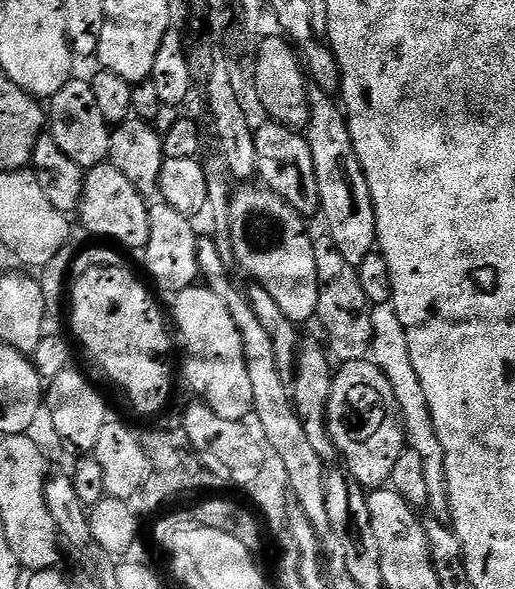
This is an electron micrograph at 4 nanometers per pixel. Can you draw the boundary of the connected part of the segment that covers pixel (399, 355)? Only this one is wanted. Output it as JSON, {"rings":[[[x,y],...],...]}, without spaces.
{"rings":[[[390,303],[371,306],[371,311],[372,352],[370,360],[372,364],[380,368],[382,375],[386,375],[394,391],[394,399],[398,399],[400,417],[404,421],[407,448],[418,451],[418,455],[422,455],[422,471],[426,475],[426,487],[430,490],[427,508],[431,516],[437,520],[448,521],[452,512],[448,506],[446,459],[442,451],[442,443],[438,443],[438,431],[434,431],[430,407],[426,403],[426,391],[422,391],[422,383],[418,383],[418,371],[414,371],[414,363],[410,363],[410,343],[406,343],[406,331],[398,319],[395,307]]]}

